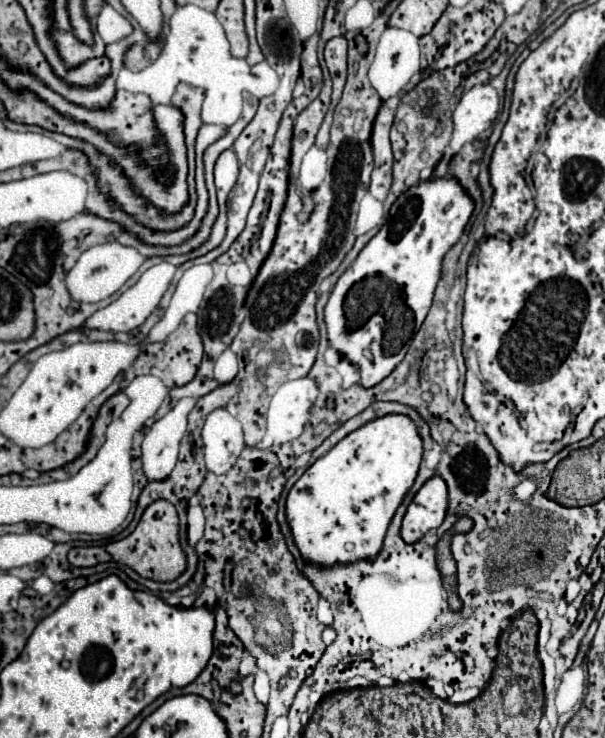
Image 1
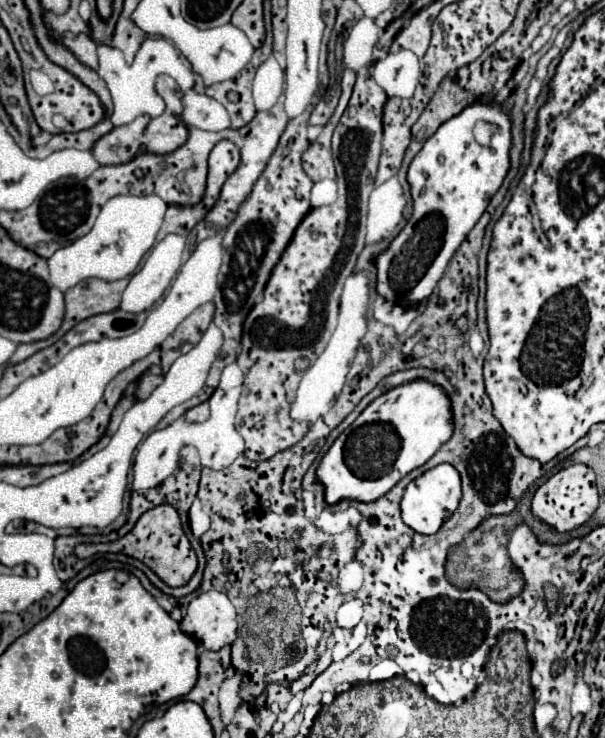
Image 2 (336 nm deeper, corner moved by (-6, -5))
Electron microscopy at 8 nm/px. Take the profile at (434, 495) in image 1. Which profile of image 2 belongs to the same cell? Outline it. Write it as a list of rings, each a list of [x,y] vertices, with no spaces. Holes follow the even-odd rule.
[[[438,464],[406,486],[402,496],[402,520],[418,534],[436,534],[440,526],[454,514],[460,502],[460,474],[452,464]]]

